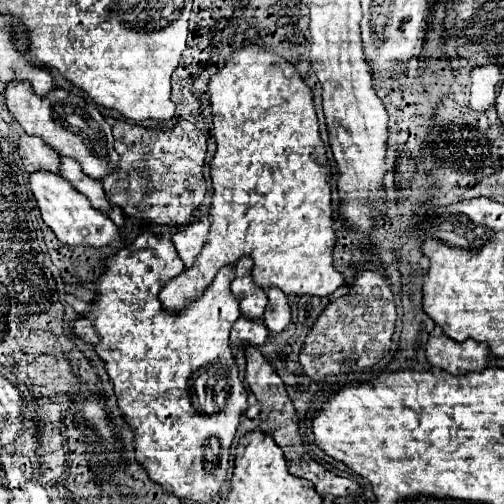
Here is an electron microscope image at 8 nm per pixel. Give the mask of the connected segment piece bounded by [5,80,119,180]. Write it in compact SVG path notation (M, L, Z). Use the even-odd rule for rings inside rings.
M13 80L5 86L5 102L27 134L41 136L57 154L75 158L87 176L101 180L117 170L119 154L113 148L111 126L87 98L63 88L53 88L47 96L37 96L27 80Z

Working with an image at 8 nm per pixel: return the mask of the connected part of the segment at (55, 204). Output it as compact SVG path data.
M41 170L33 172L33 174L29 174L29 186L31 186L31 192L37 200L43 222L55 232L55 236L63 244L89 244L89 246L99 248L99 246L107 246L109 242L119 238L119 230L111 222L111 218L105 216L103 212L95 210L91 206L91 202L59 174L41 172Z

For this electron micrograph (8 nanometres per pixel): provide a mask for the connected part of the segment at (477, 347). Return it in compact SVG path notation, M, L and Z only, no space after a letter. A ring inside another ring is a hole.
M445 334L431 336L425 354L433 366L455 376L485 370L489 356L487 343L465 340L459 344Z

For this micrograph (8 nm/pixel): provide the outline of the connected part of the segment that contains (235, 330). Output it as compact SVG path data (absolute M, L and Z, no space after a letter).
M241 316L233 324L231 334L237 334L237 340L249 340L251 344L263 344L269 332L261 320L247 320L245 316Z

